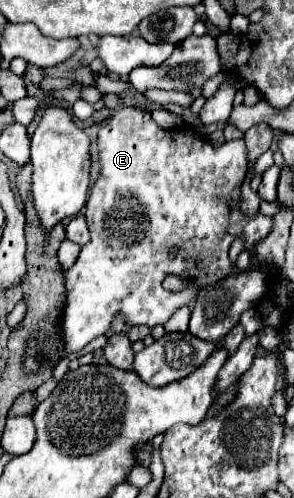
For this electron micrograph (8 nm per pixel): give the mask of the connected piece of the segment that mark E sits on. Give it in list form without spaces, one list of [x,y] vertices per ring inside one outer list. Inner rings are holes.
[[[122,107],[100,125],[96,143],[100,175],[90,189],[84,213],[92,239],[82,247],[74,267],[66,271],[68,301],[60,321],[66,343],[64,357],[108,333],[114,317],[120,313],[126,325],[164,325],[180,307],[196,299],[200,289],[214,285],[232,273],[234,265],[228,257],[228,249],[234,239],[256,241],[268,237],[272,231],[272,217],[266,217],[260,211],[254,217],[246,217],[240,209],[240,187],[248,171],[244,139],[226,141],[220,147],[214,147],[204,135],[194,133],[190,127],[164,129],[148,111]],[[174,245],[180,247],[180,253],[170,257],[168,251]],[[166,275],[176,275],[188,281],[188,285],[180,291],[168,291],[162,287]]]

